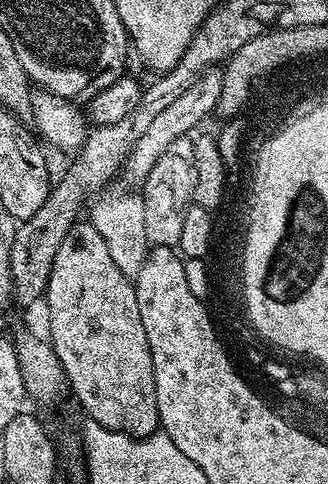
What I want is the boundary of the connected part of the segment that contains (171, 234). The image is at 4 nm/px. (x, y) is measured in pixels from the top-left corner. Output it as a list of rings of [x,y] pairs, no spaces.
[[[185,137],[174,141],[174,145],[170,145],[170,149],[162,153],[162,157],[158,157],[154,169],[150,169],[142,184],[142,198],[146,209],[146,237],[152,247],[175,248],[179,244],[186,209],[193,206],[194,181],[198,181],[198,173],[194,169],[194,142]]]

